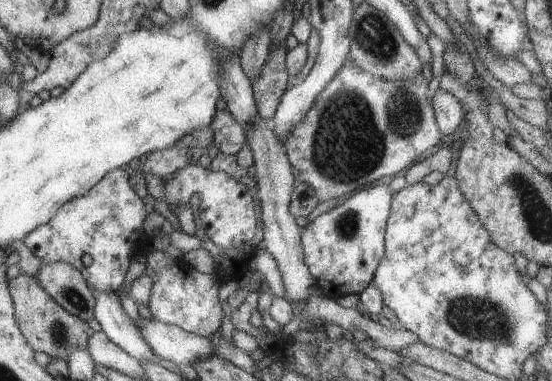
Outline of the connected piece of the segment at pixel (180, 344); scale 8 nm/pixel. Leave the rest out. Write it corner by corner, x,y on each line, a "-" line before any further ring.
143,318
139,319
138,329
157,357
177,365
193,365
199,359
209,359
209,355
215,354
211,336
194,335
175,325

